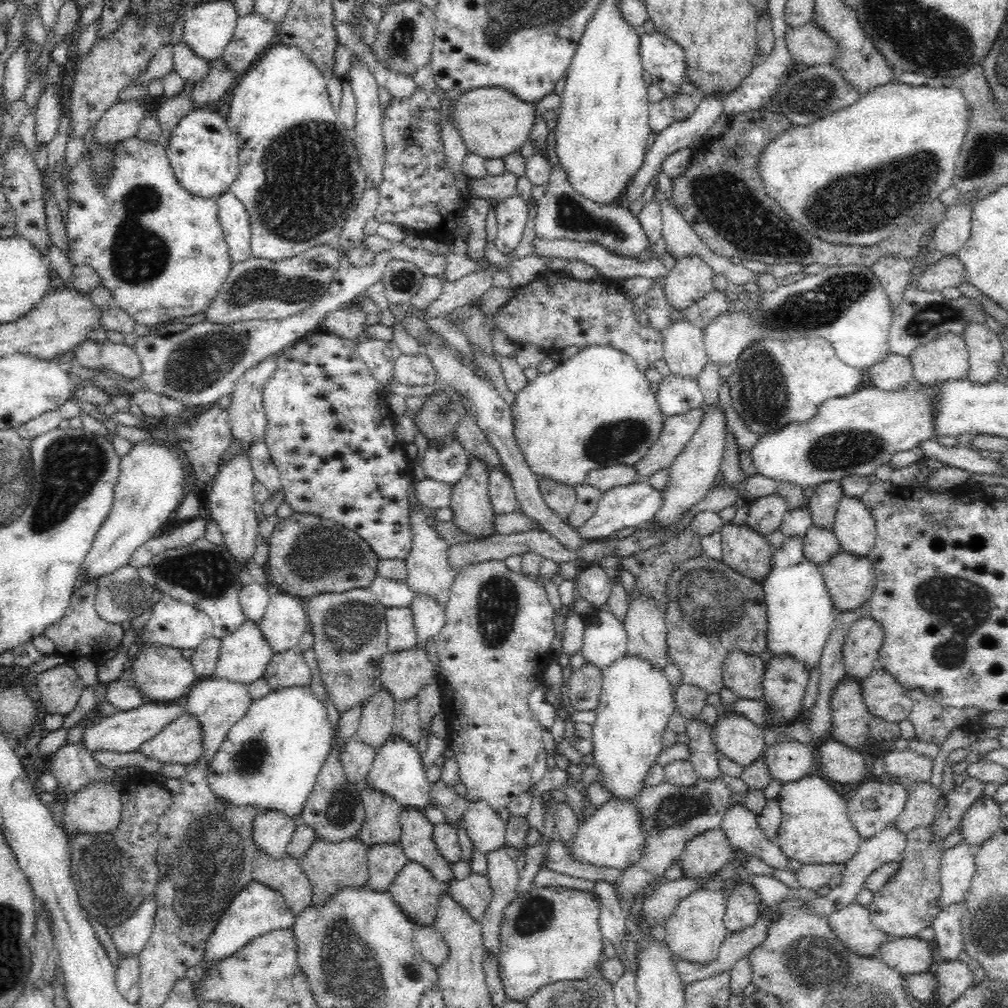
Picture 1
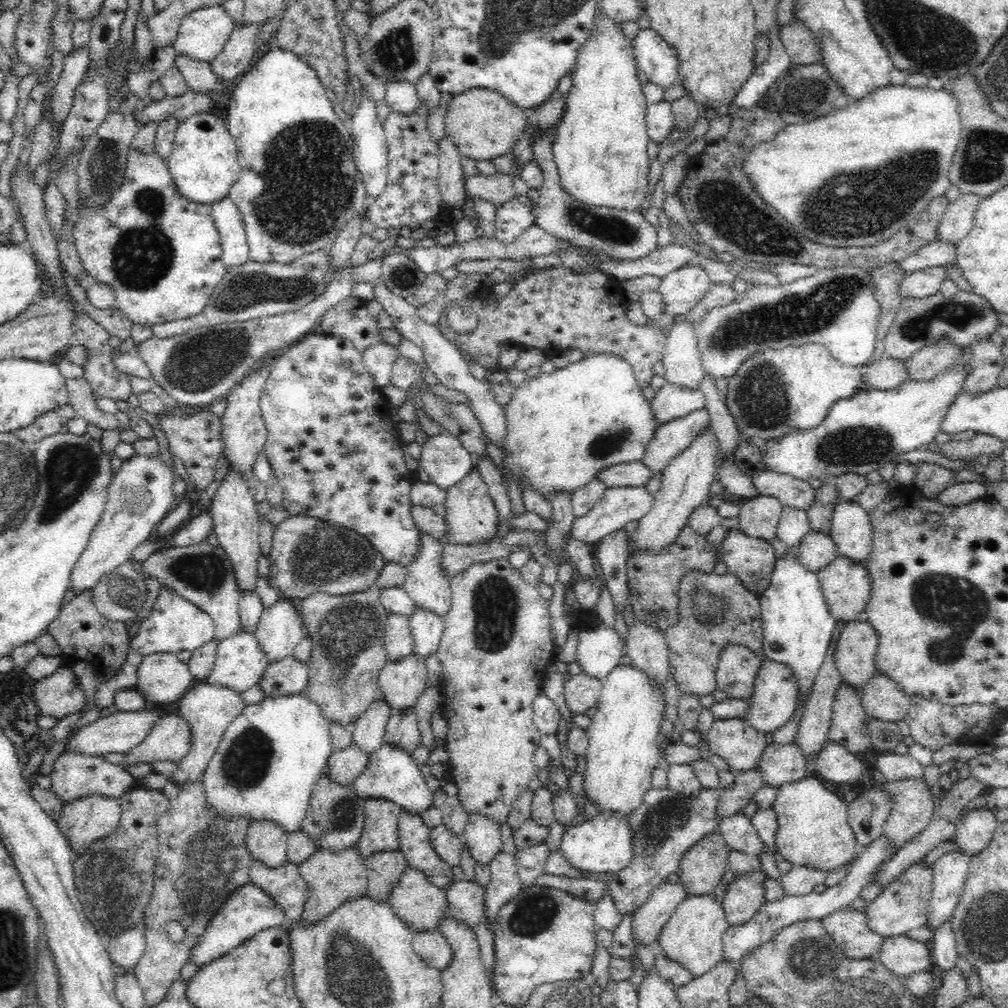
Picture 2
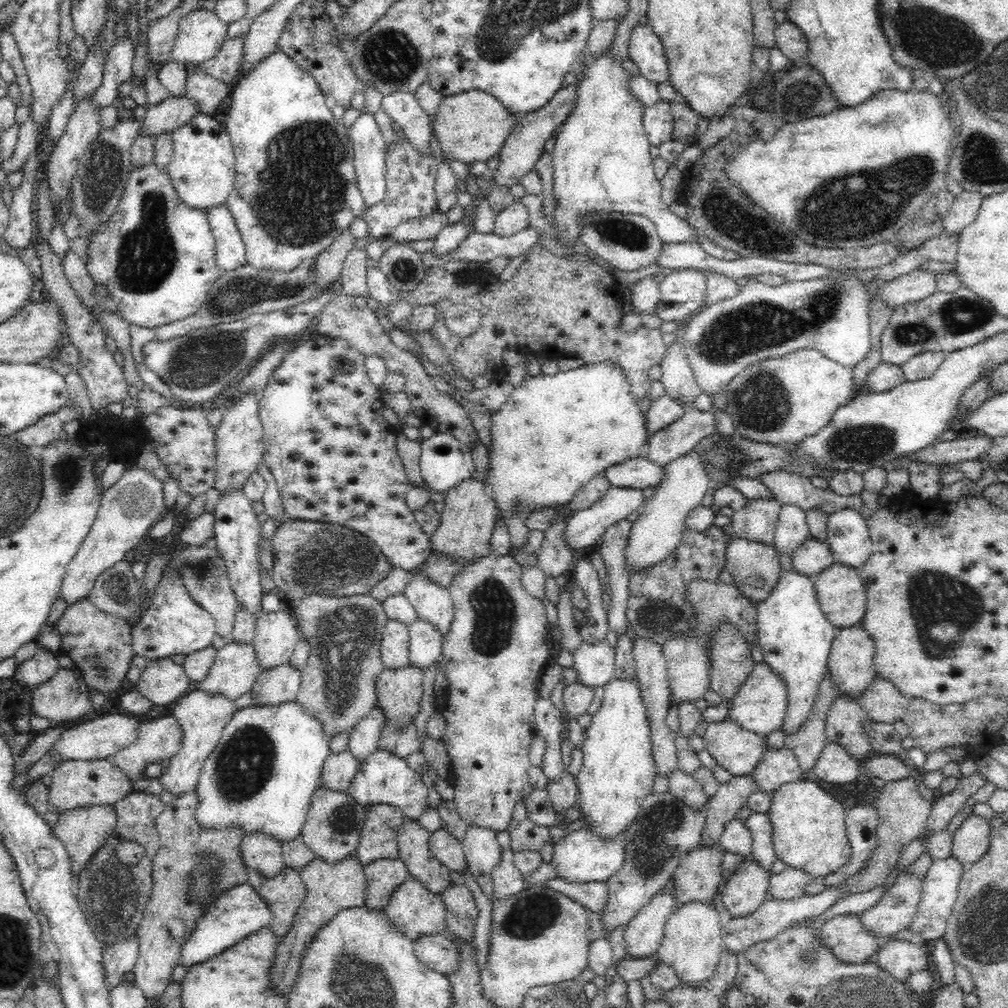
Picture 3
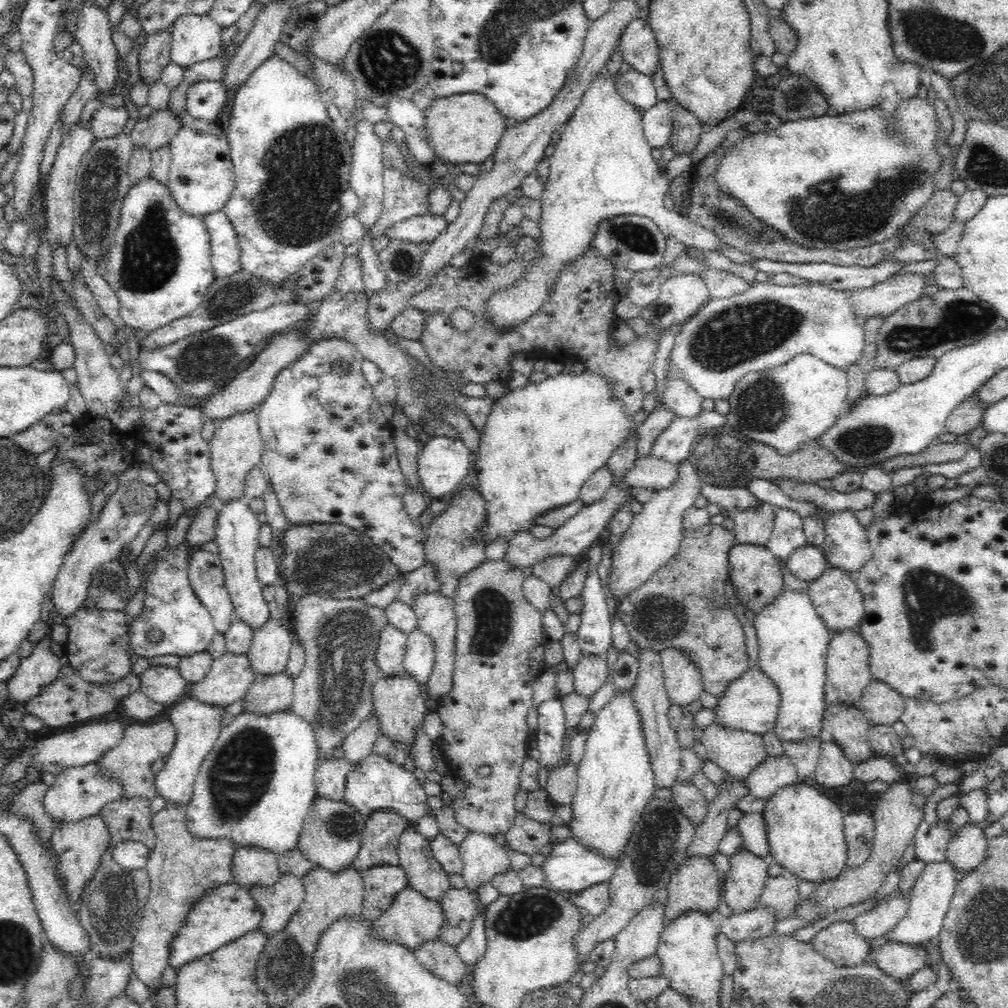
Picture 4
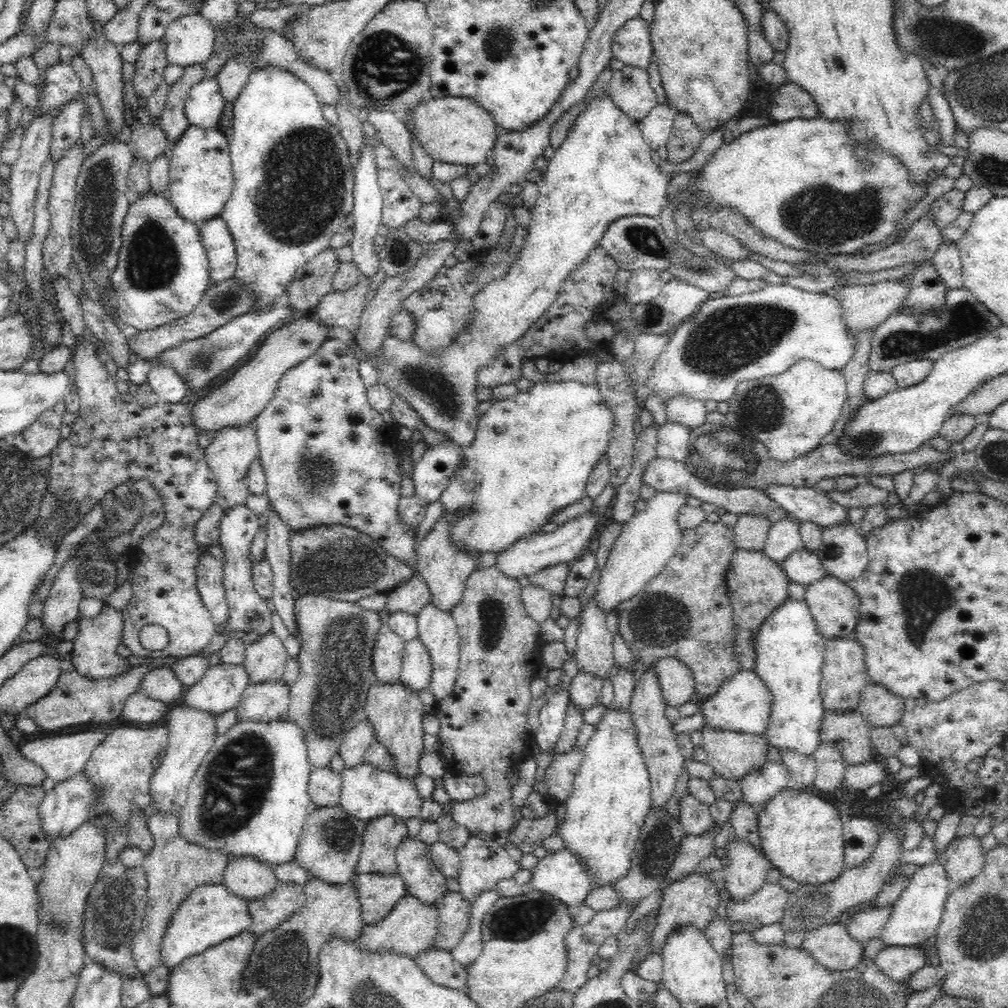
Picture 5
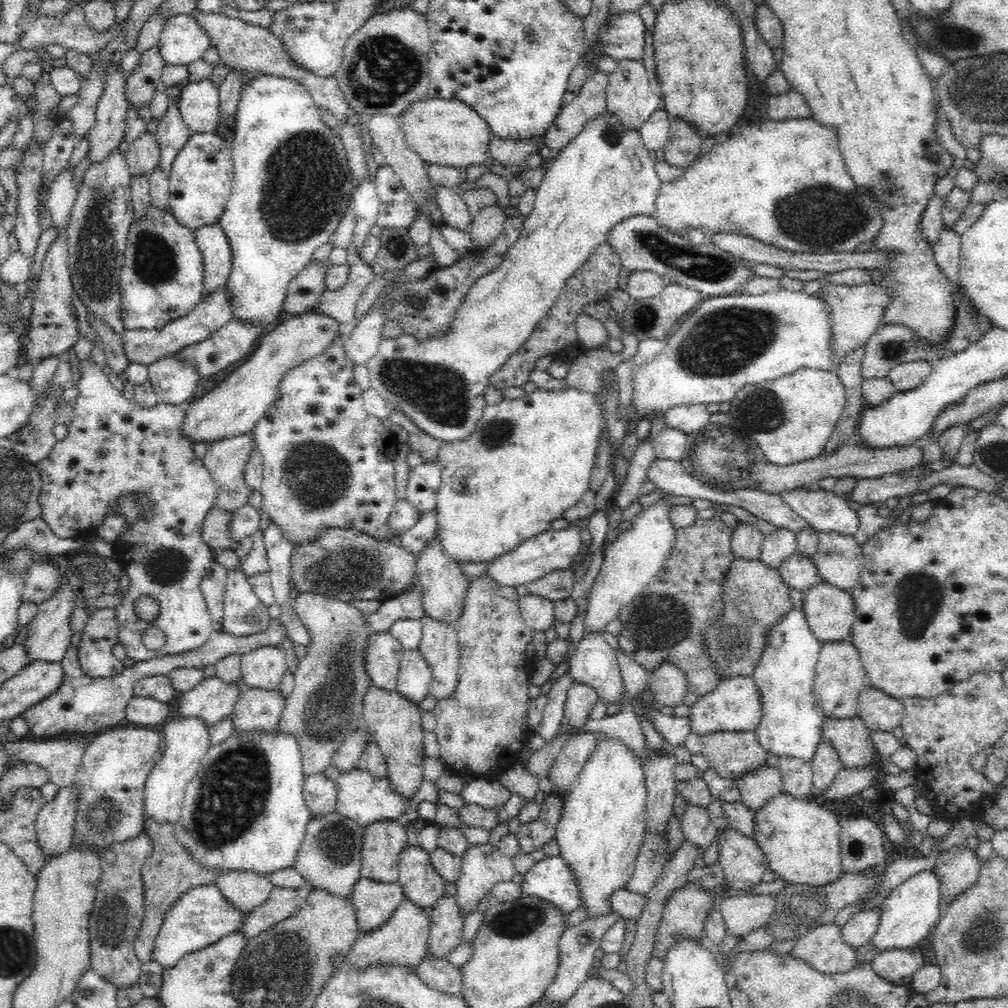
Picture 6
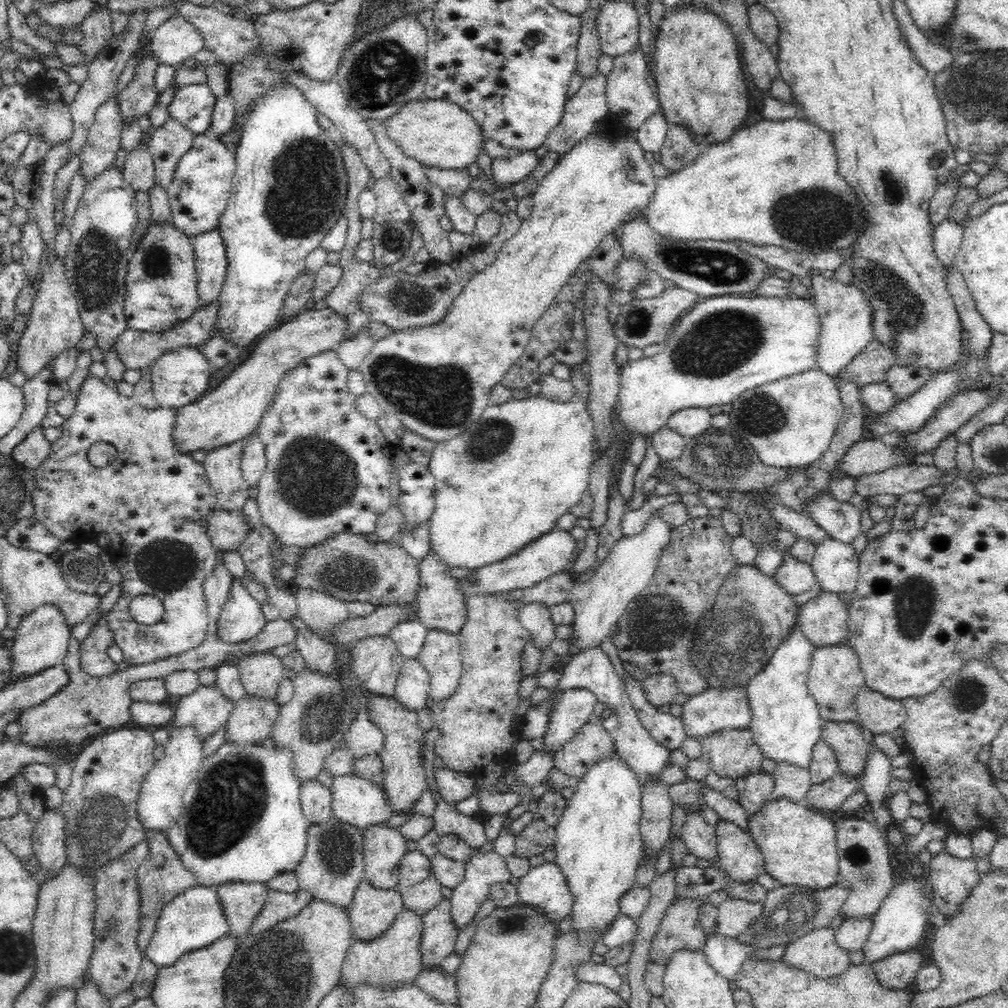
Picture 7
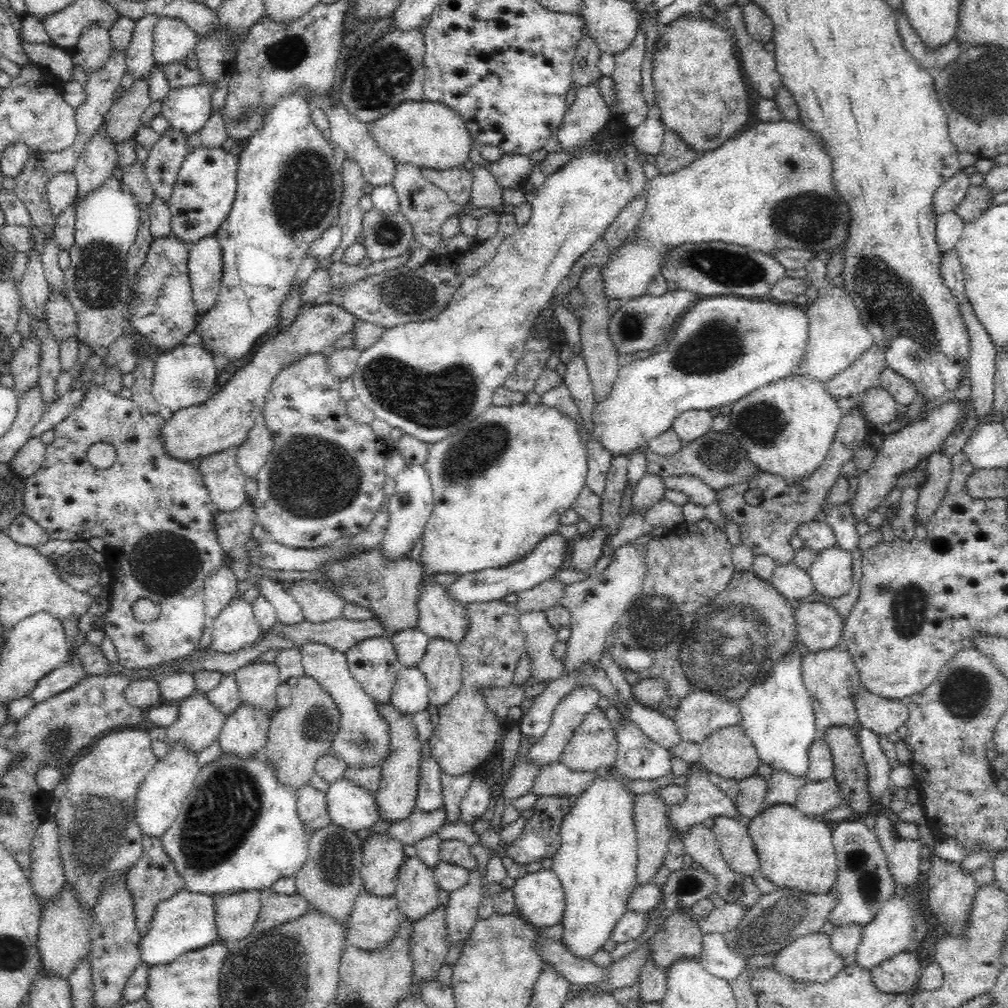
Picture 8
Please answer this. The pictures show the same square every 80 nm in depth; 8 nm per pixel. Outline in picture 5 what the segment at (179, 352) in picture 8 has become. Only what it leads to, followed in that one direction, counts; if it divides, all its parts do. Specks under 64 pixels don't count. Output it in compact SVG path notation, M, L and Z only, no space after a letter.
M156 365L148 374L147 382L159 396L160 401L167 403L180 403L185 401L186 390L182 377L174 373L174 369L164 365Z

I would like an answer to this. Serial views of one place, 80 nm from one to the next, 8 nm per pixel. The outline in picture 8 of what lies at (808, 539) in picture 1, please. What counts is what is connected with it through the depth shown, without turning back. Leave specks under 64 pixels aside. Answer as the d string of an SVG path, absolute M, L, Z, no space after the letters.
M793 560L788 564L777 564L770 583L790 603L808 597L815 591L812 578L805 568L800 568Z

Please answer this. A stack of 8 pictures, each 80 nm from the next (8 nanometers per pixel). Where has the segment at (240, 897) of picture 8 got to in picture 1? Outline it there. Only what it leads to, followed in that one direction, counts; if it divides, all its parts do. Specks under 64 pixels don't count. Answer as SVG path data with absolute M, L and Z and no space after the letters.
M258 809L253 824L253 839L257 848L261 848L272 858L282 858L299 821L300 814L286 816L279 810Z

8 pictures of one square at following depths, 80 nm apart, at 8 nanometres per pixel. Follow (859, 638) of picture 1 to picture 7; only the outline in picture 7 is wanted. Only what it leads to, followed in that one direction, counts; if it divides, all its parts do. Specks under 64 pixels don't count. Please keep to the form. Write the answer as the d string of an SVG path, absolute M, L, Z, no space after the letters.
M847 643L820 646L813 652L809 666L807 687L810 696L817 702L823 722L858 721L856 697L865 684L865 674L861 669L857 652Z

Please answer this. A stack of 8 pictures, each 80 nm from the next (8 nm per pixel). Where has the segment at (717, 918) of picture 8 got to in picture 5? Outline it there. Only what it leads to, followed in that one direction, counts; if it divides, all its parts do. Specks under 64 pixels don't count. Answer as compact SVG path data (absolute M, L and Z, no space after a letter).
M766 882L752 897L741 901L730 901L726 917L738 927L746 929L752 925L770 925L783 917L789 890L776 882Z

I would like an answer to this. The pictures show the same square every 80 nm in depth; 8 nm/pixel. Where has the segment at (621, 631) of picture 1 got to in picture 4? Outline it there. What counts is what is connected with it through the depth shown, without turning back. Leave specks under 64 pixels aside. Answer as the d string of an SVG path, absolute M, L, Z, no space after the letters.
M583 654L579 656L578 664L572 664L574 688L578 694L590 698L598 688L604 686L610 676L606 656Z

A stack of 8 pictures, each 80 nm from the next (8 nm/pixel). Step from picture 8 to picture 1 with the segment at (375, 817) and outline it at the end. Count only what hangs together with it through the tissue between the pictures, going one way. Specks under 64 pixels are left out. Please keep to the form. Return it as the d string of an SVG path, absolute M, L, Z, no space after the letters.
M392 736L382 744L377 749L372 768L364 781L368 786L393 796L403 806L415 806L418 810L424 810L431 804L432 783L424 769L422 754L406 739Z

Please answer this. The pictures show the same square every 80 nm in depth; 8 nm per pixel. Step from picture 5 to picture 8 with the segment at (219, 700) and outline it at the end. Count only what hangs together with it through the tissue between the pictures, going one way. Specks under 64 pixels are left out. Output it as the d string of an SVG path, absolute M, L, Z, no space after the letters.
M200 691L182 699L177 707L176 720L166 727L165 743L170 746L181 740L194 752L200 752L217 739L228 716Z

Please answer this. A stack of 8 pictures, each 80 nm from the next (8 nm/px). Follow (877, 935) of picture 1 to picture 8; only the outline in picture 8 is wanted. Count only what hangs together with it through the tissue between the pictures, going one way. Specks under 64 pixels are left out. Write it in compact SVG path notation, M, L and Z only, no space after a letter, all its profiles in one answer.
M821 931L784 946L774 960L774 969L804 983L829 982L844 968L844 957L834 953L830 935Z

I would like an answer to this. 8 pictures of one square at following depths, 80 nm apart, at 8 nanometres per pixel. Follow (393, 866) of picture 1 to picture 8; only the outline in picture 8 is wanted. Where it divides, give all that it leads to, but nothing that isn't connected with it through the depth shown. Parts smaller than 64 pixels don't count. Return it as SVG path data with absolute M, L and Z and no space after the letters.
M362 888L346 922L347 943L366 951L386 947L399 930L401 915L395 893L378 896Z

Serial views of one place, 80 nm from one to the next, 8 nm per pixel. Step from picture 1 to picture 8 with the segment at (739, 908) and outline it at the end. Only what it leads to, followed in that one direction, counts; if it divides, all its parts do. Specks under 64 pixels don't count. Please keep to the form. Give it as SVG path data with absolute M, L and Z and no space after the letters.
M726 816L714 817L713 831L720 853L732 871L751 877L760 871L758 853L745 821Z

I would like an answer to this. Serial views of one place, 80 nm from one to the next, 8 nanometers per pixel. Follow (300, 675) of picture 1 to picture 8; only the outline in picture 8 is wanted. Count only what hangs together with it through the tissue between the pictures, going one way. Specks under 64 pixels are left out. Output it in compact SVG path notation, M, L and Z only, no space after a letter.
M241 702L226 716L217 737L220 748L240 758L259 755L267 743L271 716L265 708Z

